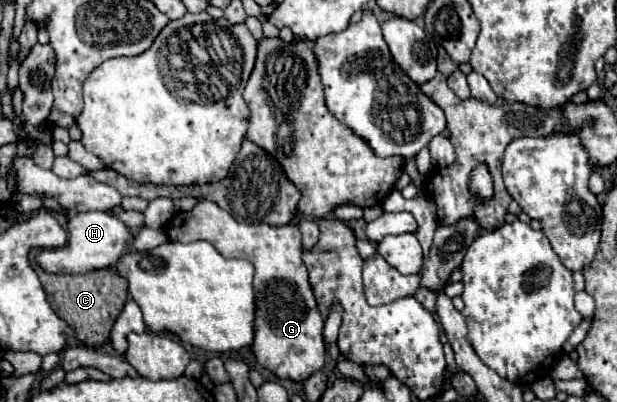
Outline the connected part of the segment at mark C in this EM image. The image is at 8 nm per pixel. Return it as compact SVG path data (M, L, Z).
M37 266L39 280L47 294L49 304L87 346L101 346L109 338L109 330L127 300L127 280L115 268L91 270L87 274L49 274Z

